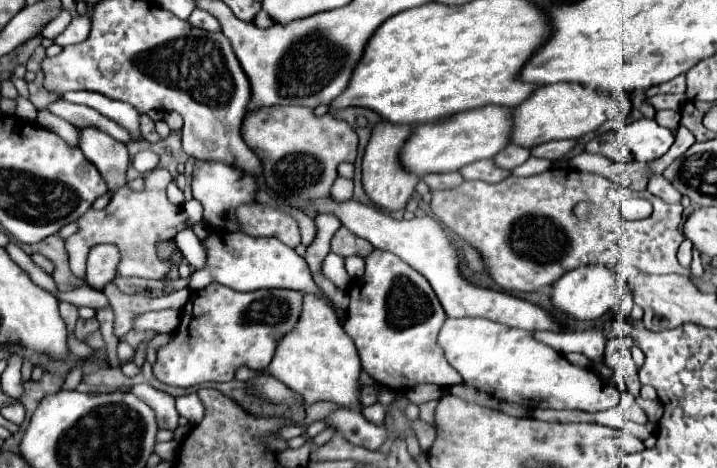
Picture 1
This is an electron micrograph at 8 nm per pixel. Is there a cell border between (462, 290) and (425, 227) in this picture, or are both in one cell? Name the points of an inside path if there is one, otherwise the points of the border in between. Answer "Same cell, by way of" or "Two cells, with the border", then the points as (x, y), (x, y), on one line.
Same cell, by way of (463, 289), (460, 282)

